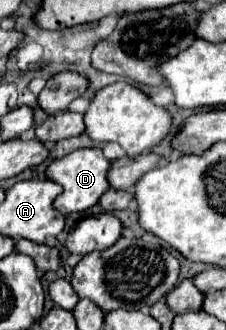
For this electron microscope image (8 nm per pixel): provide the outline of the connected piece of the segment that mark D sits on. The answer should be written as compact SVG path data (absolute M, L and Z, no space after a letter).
M84 148L84 150L76 150L60 160L54 160L48 170L46 176L54 182L58 182L60 186L64 186L64 192L58 196L58 200L54 202L54 206L64 212L82 212L88 210L92 206L96 206L100 202L100 196L110 188L108 182L108 172L110 172L112 162L108 158L104 158L100 148Z

